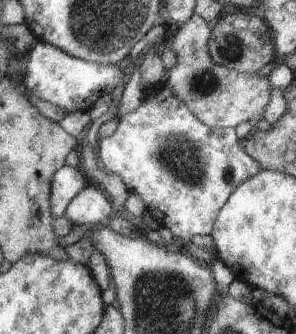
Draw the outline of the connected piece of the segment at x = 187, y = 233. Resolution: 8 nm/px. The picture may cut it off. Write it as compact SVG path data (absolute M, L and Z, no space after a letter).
M162 82L158 85L153 99L144 99L134 112L116 119L113 130L107 136L97 139L96 155L103 169L121 176L129 192L143 198L147 211L159 226L169 228L175 237L187 244L195 235L210 235L231 193L263 169L257 160L243 152L235 128L214 129L207 126L168 86Z

